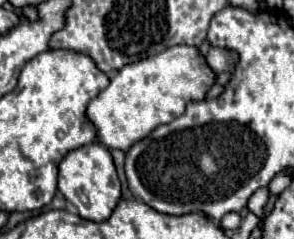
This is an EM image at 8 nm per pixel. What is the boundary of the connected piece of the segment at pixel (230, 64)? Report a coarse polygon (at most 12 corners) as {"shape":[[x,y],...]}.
{"shape":[[210,48],[206,61],[217,73],[231,72],[237,62],[231,50]]}

